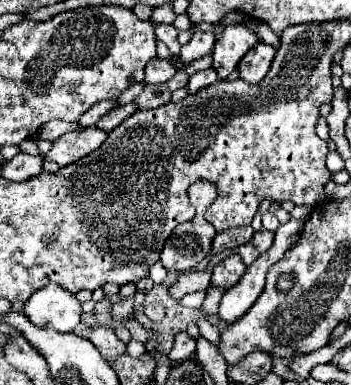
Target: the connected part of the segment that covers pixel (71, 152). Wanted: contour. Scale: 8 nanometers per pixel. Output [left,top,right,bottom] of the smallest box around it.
[46,127,108,167]

